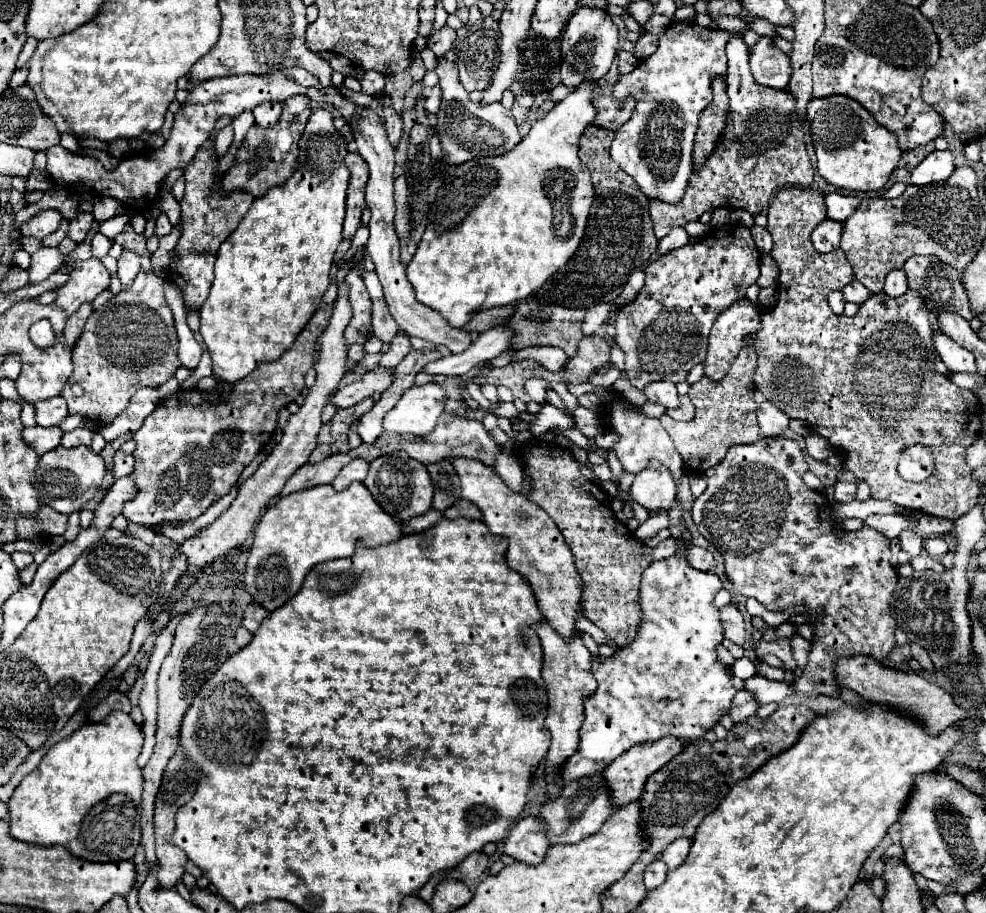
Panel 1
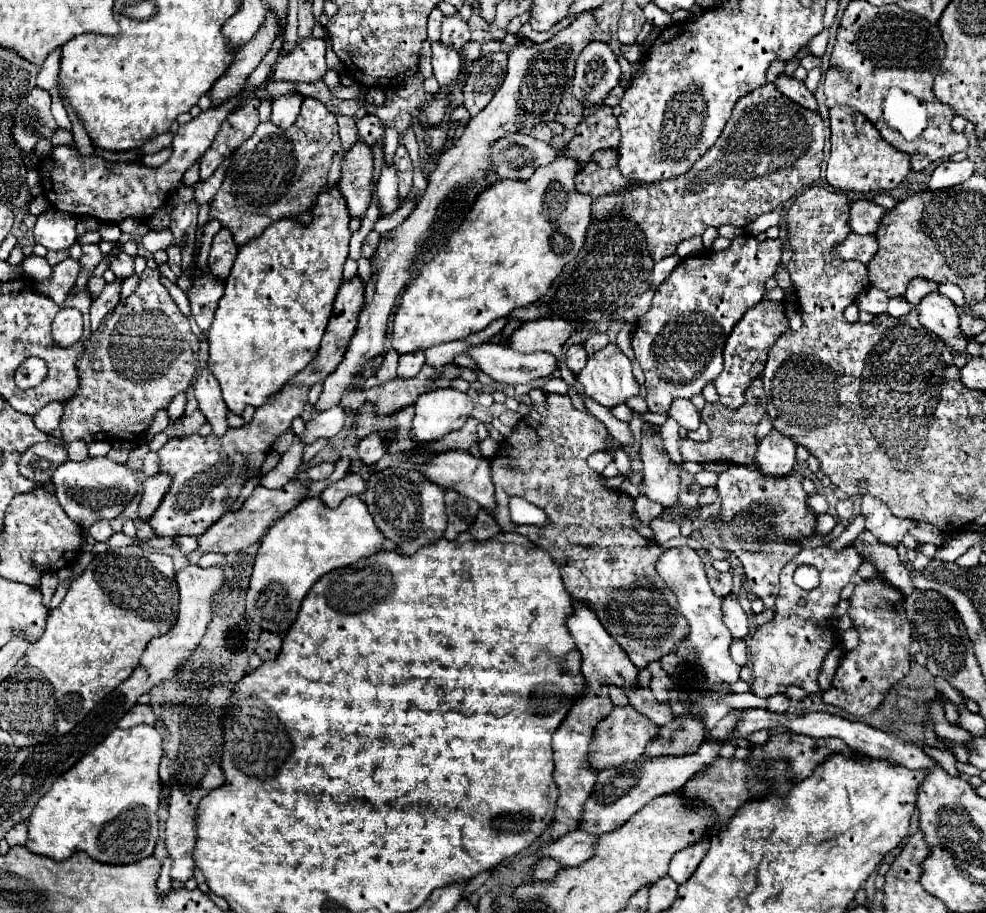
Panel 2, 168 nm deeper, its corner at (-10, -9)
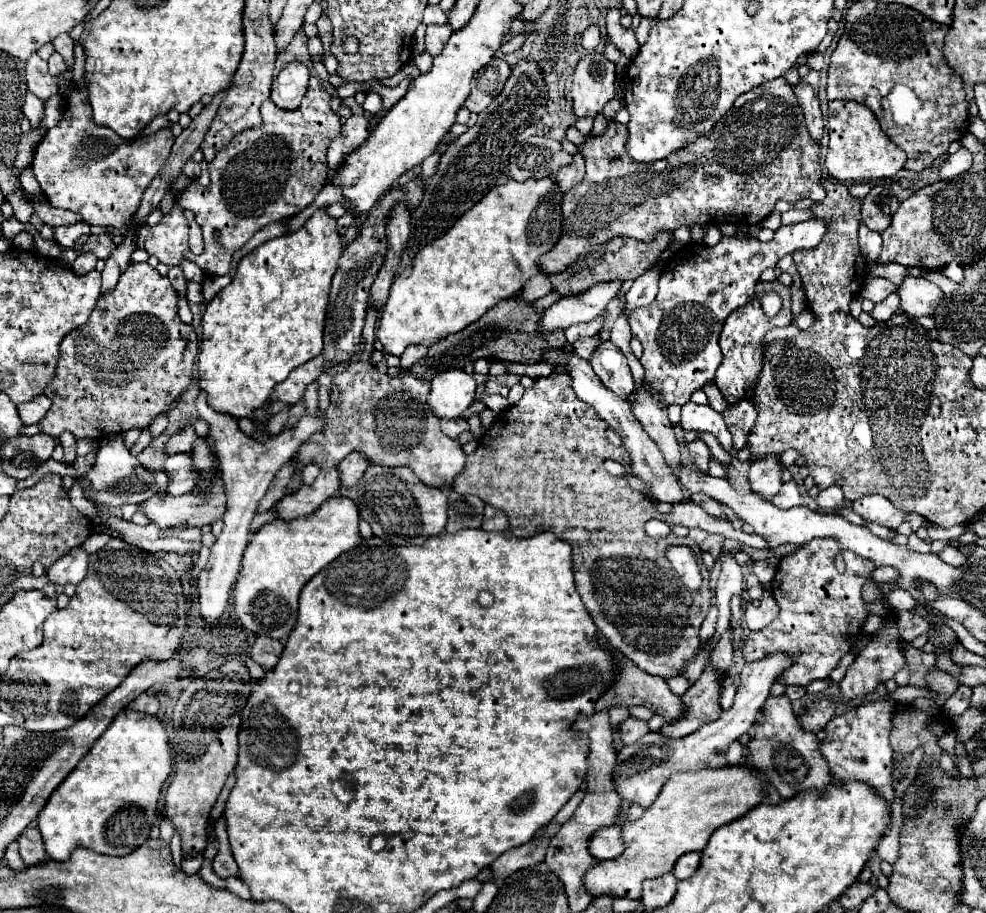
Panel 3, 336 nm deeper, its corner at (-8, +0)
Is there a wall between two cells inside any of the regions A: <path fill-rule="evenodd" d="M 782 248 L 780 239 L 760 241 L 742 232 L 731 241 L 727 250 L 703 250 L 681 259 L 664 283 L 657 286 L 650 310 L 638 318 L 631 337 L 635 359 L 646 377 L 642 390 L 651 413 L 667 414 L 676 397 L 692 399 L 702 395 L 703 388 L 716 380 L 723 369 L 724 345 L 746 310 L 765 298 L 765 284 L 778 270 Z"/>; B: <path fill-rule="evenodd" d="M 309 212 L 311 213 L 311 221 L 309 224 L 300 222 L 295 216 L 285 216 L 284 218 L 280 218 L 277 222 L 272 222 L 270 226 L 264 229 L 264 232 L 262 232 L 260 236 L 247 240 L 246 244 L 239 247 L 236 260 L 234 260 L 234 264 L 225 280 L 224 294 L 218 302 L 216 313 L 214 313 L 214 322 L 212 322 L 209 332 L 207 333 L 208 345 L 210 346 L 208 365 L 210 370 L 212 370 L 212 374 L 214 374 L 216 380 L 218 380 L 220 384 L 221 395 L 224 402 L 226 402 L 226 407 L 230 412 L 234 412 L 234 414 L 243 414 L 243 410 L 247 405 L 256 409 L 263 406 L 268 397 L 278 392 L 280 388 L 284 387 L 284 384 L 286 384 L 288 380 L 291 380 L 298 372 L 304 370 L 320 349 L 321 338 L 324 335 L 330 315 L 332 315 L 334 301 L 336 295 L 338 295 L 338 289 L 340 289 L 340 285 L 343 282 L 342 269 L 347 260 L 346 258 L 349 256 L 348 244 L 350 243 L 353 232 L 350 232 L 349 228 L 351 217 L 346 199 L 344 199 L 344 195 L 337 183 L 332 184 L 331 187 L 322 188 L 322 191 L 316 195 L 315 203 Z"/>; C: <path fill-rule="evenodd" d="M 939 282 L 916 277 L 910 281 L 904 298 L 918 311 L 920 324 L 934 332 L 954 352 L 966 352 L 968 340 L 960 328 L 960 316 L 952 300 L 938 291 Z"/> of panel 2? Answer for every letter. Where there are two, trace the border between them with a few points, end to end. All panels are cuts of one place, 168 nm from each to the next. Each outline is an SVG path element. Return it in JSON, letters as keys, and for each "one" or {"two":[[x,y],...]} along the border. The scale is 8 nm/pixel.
{"A":"one","B":"one","C":{"two":[[938,293],[935,291],[930,293],[914,307]]}}

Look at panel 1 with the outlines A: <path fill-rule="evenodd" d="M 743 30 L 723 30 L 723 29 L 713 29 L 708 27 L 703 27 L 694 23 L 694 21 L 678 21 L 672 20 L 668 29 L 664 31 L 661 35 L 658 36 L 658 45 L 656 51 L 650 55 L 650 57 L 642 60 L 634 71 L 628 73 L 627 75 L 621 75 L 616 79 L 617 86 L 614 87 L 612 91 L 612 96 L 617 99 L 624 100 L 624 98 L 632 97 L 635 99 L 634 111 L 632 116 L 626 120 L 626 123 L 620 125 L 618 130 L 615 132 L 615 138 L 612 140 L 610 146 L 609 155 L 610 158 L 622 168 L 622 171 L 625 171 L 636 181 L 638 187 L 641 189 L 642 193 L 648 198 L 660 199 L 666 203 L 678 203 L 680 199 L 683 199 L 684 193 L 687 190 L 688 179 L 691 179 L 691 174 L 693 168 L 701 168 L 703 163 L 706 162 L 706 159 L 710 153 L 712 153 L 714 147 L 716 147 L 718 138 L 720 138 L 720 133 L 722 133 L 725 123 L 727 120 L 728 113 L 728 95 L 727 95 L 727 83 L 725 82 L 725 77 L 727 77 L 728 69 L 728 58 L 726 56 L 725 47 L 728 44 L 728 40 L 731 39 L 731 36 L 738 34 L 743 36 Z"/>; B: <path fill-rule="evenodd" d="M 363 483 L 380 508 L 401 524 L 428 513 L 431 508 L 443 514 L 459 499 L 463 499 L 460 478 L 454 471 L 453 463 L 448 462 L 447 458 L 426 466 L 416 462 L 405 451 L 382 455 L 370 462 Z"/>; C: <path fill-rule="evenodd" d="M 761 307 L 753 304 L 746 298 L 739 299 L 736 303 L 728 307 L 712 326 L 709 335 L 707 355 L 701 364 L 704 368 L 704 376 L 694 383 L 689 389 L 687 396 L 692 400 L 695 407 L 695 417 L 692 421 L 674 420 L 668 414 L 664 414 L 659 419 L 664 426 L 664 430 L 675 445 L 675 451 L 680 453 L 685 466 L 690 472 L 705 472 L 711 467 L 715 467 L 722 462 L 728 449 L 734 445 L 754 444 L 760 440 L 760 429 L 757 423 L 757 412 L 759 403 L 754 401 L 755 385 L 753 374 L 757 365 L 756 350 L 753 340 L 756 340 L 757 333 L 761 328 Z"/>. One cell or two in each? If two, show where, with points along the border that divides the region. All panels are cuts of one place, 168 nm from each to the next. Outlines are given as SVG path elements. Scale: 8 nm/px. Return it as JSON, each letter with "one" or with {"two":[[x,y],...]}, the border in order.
{"A":{"two":[[724,79],[717,77],[711,82],[712,100],[698,117],[692,152],[695,167]]},"B":{"two":[[427,466],[426,470],[433,487],[432,507]]},"C":{"two":[[752,342],[749,341],[738,351],[729,369],[721,379],[713,381],[704,376]]}}

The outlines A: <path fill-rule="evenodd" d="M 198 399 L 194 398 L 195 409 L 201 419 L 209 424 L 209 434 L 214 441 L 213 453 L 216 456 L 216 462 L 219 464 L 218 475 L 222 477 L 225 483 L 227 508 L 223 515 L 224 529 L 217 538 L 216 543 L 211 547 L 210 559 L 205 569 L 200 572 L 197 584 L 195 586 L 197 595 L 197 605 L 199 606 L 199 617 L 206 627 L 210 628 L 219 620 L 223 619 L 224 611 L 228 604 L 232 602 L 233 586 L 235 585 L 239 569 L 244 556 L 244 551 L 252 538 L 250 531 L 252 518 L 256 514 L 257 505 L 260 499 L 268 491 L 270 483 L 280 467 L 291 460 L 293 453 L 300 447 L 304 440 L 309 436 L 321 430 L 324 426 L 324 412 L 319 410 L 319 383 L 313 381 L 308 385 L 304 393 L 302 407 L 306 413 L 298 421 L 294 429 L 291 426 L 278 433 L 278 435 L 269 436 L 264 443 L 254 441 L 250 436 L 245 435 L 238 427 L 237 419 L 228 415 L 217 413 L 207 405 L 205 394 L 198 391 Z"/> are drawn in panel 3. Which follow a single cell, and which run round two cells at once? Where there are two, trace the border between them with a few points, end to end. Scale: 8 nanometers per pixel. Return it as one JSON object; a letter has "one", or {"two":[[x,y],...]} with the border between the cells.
{"A":"one"}

